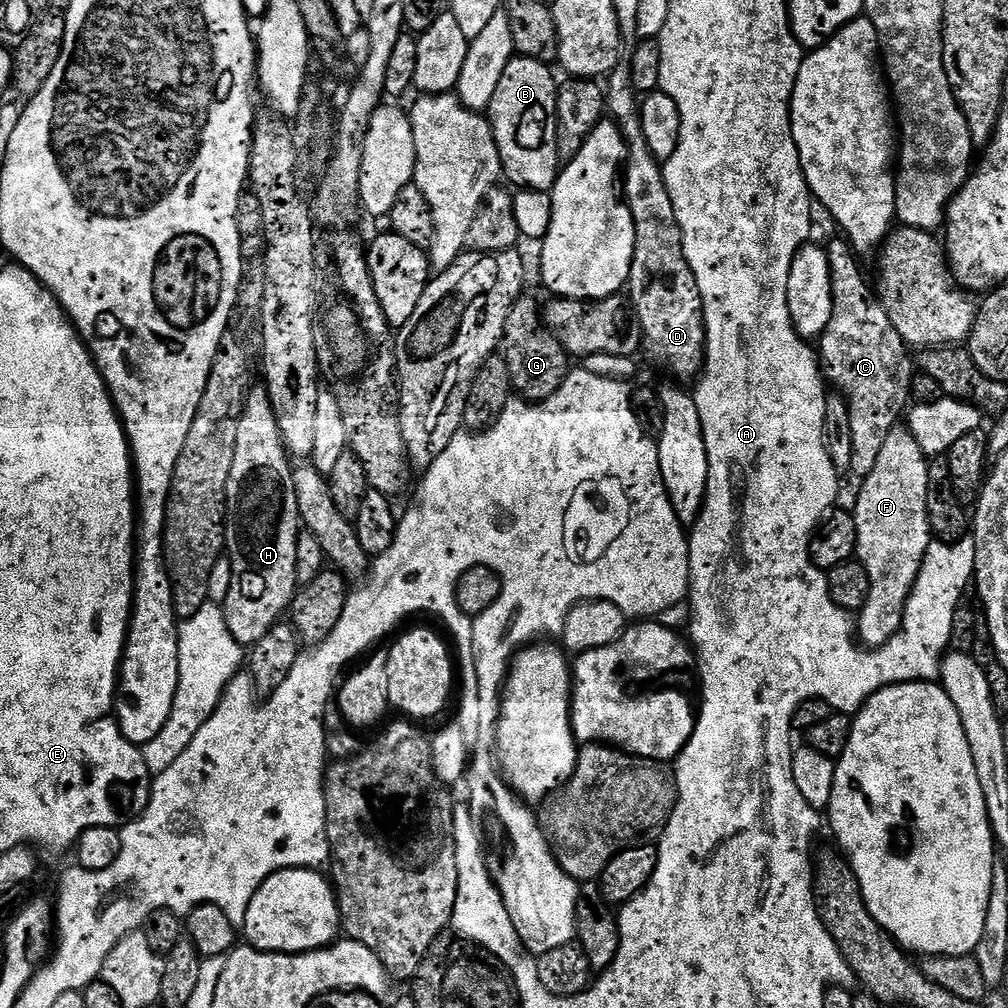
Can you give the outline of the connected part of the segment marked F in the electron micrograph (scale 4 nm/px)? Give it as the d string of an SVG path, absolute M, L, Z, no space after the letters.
M907 427L893 428L890 438L882 446L882 454L878 454L878 463L870 474L863 477L860 493L856 496L856 529L858 542L856 543L855 559L866 570L870 578L870 598L866 598L866 606L858 613L858 640L863 647L878 649L899 630L904 617L904 607L910 598L910 590L918 578L928 553L929 544L934 537L928 525L928 511L926 510L926 486L928 485L929 457L918 446Z

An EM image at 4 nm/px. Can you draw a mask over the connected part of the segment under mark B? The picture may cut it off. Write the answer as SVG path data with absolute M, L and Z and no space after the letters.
M517 55L506 66L486 111L498 146L503 175L506 180L508 176L509 185L517 184L515 187L520 190L551 193L562 167L556 145L558 80L552 77L548 68L551 67L543 60Z

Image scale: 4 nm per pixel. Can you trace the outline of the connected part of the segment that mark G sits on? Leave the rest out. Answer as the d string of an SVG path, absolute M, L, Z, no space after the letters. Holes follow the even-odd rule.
M521 295L516 305L510 310L510 318L506 318L504 327L503 347L508 352L503 353L506 366L510 370L510 378L515 395L529 402L543 402L550 398L562 386L570 371L568 352L558 342L554 333L542 330L542 308L538 303ZM541 328L541 332L540 332Z

